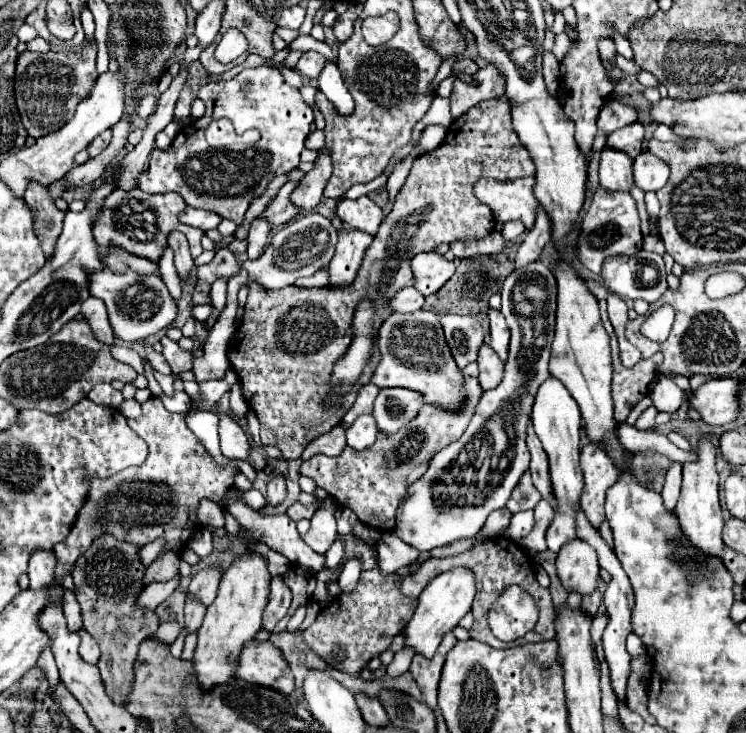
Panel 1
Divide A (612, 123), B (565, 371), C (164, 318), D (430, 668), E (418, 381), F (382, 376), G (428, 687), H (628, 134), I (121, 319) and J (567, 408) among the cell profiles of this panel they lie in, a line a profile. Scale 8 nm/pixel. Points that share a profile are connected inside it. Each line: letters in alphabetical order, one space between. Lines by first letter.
A
B
C I
D G
E F
H
J

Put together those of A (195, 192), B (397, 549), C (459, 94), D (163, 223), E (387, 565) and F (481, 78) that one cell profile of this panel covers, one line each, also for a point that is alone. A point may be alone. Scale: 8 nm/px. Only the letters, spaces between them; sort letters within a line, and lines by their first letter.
A
B E
C F
D

